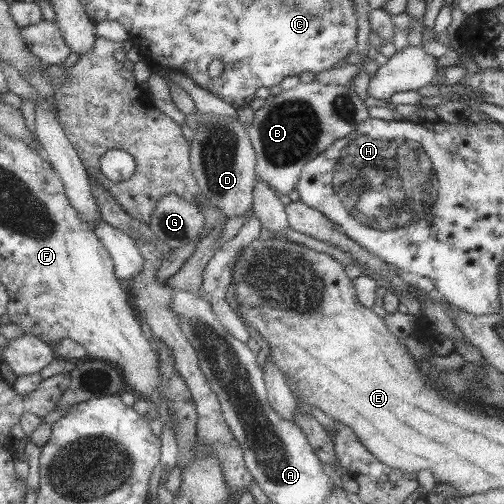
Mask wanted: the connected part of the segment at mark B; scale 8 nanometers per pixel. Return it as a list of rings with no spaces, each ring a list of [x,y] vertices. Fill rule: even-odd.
[[[315,80],[309,83],[299,81],[295,87],[281,90],[279,94],[271,96],[259,110],[255,110],[251,123],[246,127],[256,158],[254,166],[256,180],[267,182],[278,194],[287,195],[295,188],[301,167],[323,152],[327,146],[331,146],[333,140],[343,138],[349,132],[353,132],[355,126],[369,118],[367,109],[348,84],[321,84]]]

